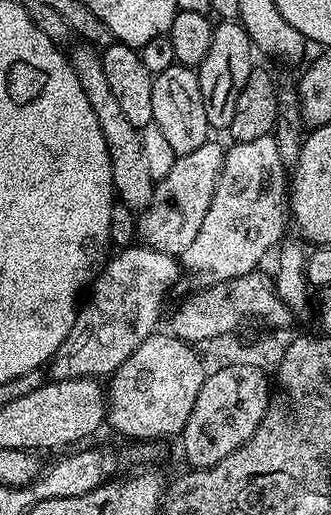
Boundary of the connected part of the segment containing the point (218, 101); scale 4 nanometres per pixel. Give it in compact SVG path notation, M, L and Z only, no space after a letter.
M218 20L214 24L211 47L207 47L207 55L195 69L210 130L228 130L231 119L235 119L235 103L239 103L239 95L255 67L253 53L255 46L249 40L245 28L237 21Z

